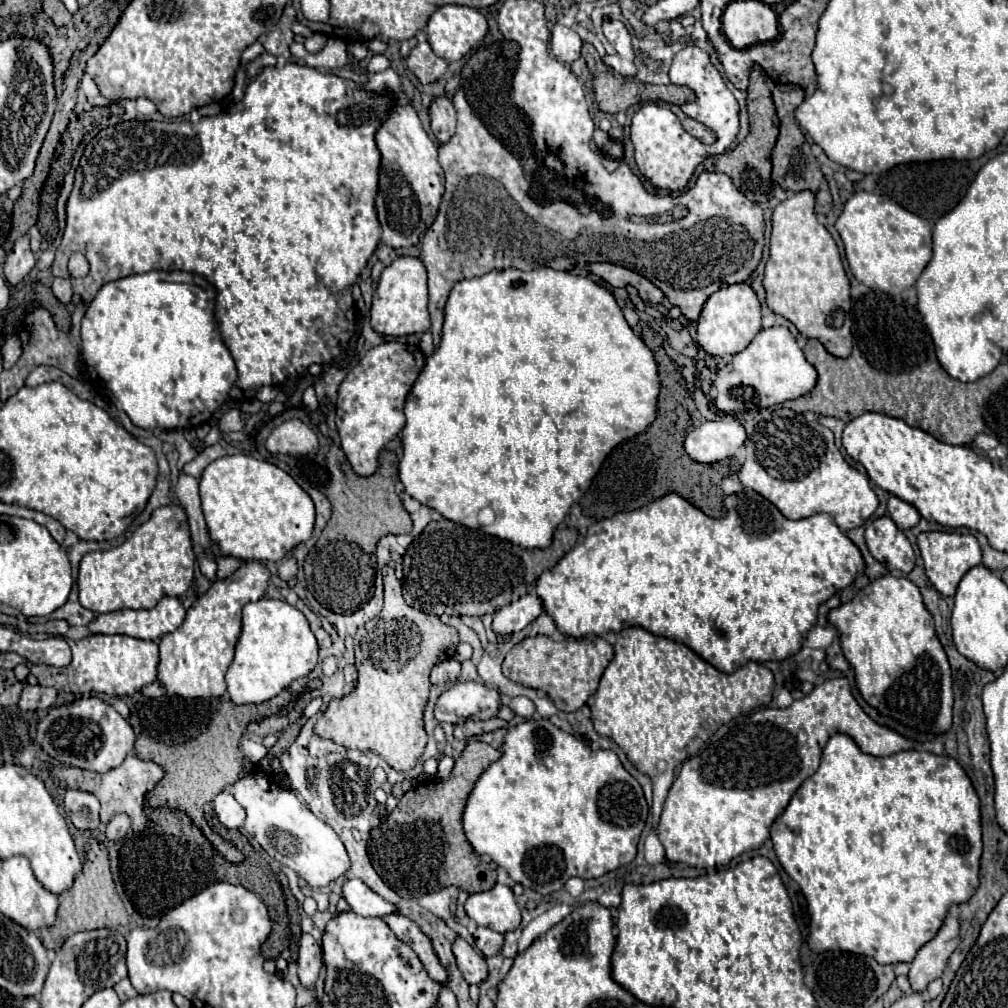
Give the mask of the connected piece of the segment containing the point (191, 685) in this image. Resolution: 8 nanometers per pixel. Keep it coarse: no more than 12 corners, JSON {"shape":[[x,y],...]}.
{"shape":[[246,562],[162,636],[158,682],[182,698],[218,698],[242,606],[270,572]]}

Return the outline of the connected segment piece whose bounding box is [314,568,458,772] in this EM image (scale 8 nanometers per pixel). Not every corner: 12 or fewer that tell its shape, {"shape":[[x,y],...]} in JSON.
{"shape":[[392,568],[358,682],[314,730],[394,770],[426,746],[430,670],[458,632],[410,608]]}

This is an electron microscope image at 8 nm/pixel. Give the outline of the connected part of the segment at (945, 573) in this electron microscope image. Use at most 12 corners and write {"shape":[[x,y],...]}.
{"shape":[[922,532],[918,550],[932,586],[954,596],[982,564],[972,534]]}

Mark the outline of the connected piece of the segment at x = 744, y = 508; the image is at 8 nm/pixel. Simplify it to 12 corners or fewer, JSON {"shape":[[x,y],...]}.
{"shape":[[754,490],[592,524],[538,578],[572,638],[642,626],[726,674],[796,654],[864,570]]}

